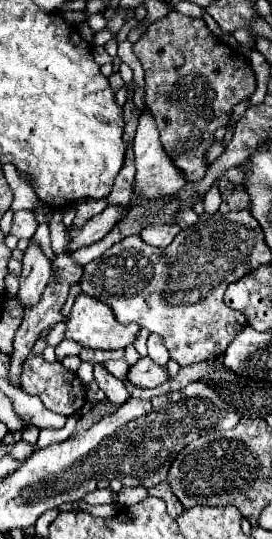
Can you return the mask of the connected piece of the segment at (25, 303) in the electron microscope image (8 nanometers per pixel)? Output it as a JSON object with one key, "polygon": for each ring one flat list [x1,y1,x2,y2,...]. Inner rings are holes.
{"polygon":[[31,239,29,247,23,257,23,271,21,271,21,287,17,291,17,301,21,309,29,309,31,305,39,303,39,297,45,285,51,281,51,263,41,253,39,245]]}

